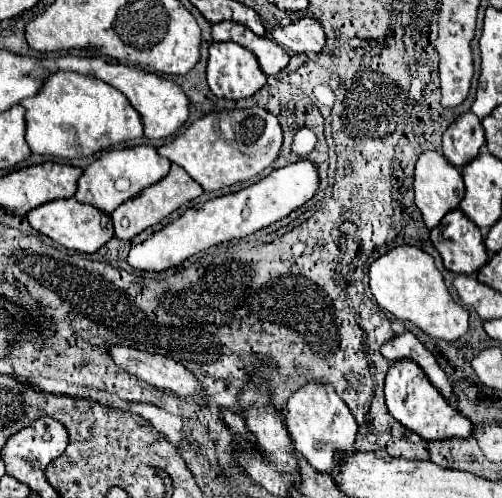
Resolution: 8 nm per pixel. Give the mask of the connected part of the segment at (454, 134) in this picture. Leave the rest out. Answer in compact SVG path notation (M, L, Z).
M466 112L458 116L442 138L442 152L450 164L456 168L466 166L474 156L478 156L484 144L484 128L476 114Z

